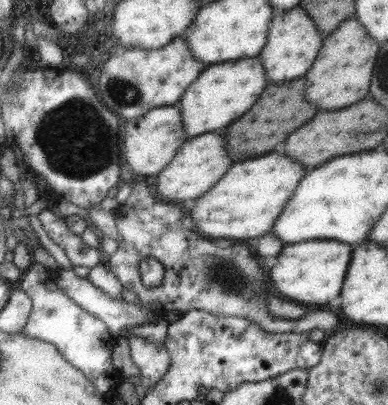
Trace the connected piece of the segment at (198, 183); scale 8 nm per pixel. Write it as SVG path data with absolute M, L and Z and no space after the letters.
M209 131L197 137L189 137L177 150L175 157L153 177L152 187L158 197L165 201L195 201L207 193L227 173L233 163L227 147L225 147L224 132Z

